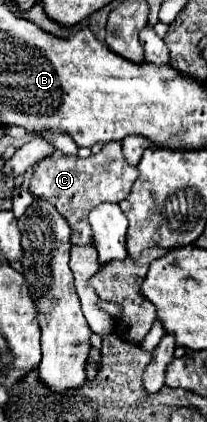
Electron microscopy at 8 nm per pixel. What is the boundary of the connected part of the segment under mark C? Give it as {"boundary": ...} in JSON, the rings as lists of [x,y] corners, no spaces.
{"boundary":[[[109,142],[103,146],[99,154],[91,154],[89,158],[65,156],[61,150],[53,150],[53,154],[45,156],[35,168],[31,176],[29,192],[35,198],[47,200],[57,208],[57,212],[71,226],[71,244],[87,246],[91,244],[92,230],[87,224],[87,214],[101,202],[121,202],[123,196],[131,190],[131,184],[137,180],[137,166],[129,166],[123,152],[121,142]]]}

